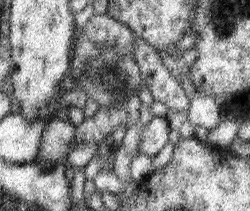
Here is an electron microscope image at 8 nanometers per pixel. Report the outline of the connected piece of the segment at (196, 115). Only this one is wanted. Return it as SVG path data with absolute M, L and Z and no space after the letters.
M198 90L190 98L191 102L189 102L189 108L187 108L189 122L199 130L214 129L219 124L219 116L223 112L215 98L201 90Z

